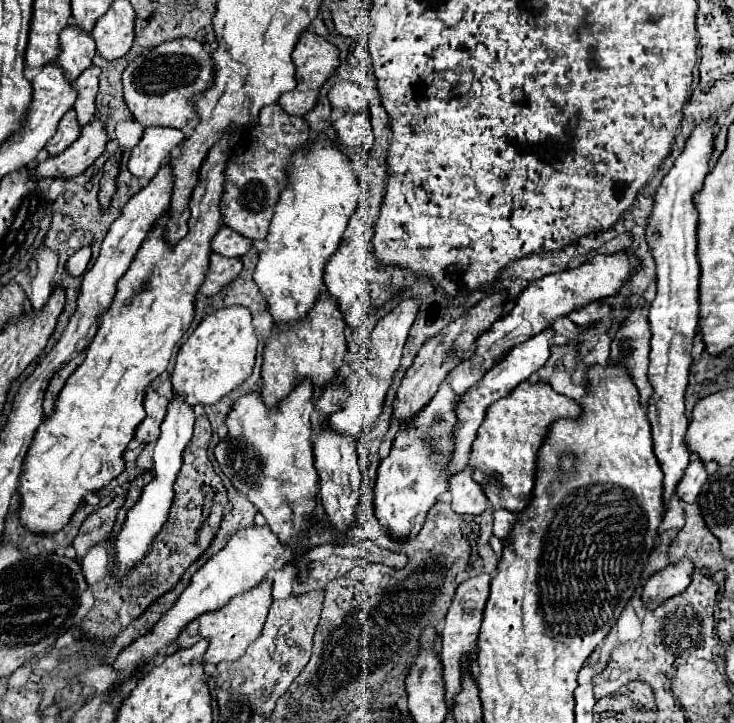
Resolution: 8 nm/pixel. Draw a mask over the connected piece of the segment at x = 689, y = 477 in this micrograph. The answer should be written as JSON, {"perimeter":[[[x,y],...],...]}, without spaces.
{"perimeter":[[[691,460],[689,466],[687,466],[687,472],[685,476],[681,478],[679,486],[677,486],[677,496],[687,502],[687,504],[693,504],[703,488],[707,480],[707,472],[705,472],[705,466],[701,460]]]}

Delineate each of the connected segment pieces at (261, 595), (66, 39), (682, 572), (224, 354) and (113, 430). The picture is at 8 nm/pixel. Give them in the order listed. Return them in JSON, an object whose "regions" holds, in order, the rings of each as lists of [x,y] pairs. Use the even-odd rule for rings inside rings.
{"regions":[[[[263,580],[257,588],[245,592],[245,596],[235,596],[233,600],[229,600],[229,604],[225,604],[225,608],[219,608],[217,612],[207,612],[201,614],[197,620],[189,622],[185,626],[185,630],[181,632],[181,636],[177,636],[177,640],[173,642],[175,648],[191,648],[195,642],[207,638],[209,646],[207,652],[203,656],[205,664],[219,664],[219,662],[233,662],[237,660],[245,648],[261,634],[269,606],[271,606],[271,582]]],[[[69,24],[61,32],[59,48],[61,48],[61,52],[55,62],[65,72],[65,76],[69,76],[71,80],[75,80],[83,70],[87,70],[95,56],[95,42],[93,42],[91,34],[81,32],[73,24]]],[[[691,560],[673,562],[667,568],[653,574],[645,582],[645,590],[643,590],[645,606],[655,608],[659,602],[681,594],[689,586],[691,574],[693,574],[693,562]]],[[[227,306],[207,314],[195,332],[179,348],[177,364],[171,374],[173,390],[185,396],[191,406],[215,404],[243,380],[249,378],[255,364],[257,338],[251,312],[245,306]]],[[[219,142],[211,148],[207,160],[203,162],[199,184],[191,196],[189,202],[189,232],[185,238],[177,242],[175,248],[169,248],[163,238],[165,228],[165,216],[159,218],[155,228],[149,232],[145,242],[141,244],[139,252],[135,254],[129,270],[123,274],[117,286],[117,294],[109,306],[109,310],[99,316],[99,328],[95,338],[91,340],[85,360],[81,366],[67,378],[63,390],[59,392],[55,400],[55,410],[49,414],[47,420],[41,422],[41,426],[35,432],[35,440],[29,446],[29,454],[23,460],[23,476],[19,478],[19,496],[21,496],[21,508],[19,508],[19,520],[25,530],[33,534],[55,534],[59,532],[75,514],[75,510],[83,504],[87,494],[99,492],[105,488],[113,478],[117,478],[123,470],[123,452],[129,446],[129,442],[135,436],[135,428],[145,418],[143,410],[143,398],[147,386],[165,372],[173,346],[177,340],[187,332],[191,320],[193,320],[193,302],[195,294],[203,282],[203,276],[209,268],[209,254],[211,254],[211,238],[221,228],[221,212],[219,212],[219,200],[221,200],[221,186],[225,182],[223,170],[225,162],[229,158],[225,142]],[[147,282],[147,292],[139,292],[139,288]]]]}

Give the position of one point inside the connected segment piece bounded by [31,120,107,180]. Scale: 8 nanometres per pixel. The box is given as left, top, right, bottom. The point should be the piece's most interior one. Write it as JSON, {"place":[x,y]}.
{"place":[87,148]}

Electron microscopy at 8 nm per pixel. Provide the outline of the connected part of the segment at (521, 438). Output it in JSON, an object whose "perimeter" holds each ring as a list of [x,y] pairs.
{"perimeter":[[[525,380],[509,392],[509,396],[489,406],[481,428],[477,430],[477,438],[473,440],[469,466],[473,470],[473,478],[483,488],[493,508],[521,512],[527,506],[535,484],[537,452],[547,436],[545,430],[549,430],[549,424],[557,418],[577,418],[579,414],[581,406],[575,400],[557,394],[541,380],[535,384]]]}

